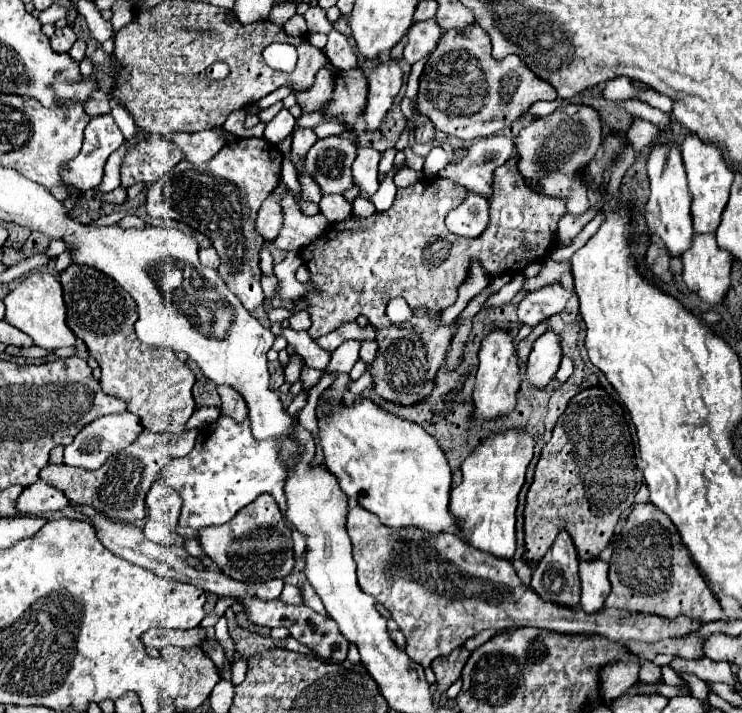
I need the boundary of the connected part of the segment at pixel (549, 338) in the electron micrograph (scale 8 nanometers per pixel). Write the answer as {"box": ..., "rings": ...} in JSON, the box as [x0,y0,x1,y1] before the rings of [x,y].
{"box":[527,330,561,388],"rings":[[[547,330],[537,338],[527,362],[527,378],[531,384],[545,388],[555,376],[561,362],[561,336]]]}

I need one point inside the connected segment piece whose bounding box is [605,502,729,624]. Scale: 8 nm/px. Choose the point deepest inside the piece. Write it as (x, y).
(651, 571)

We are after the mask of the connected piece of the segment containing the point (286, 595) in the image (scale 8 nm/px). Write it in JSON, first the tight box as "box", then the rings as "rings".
{"box":[279,584,301,604],"rings":[[[285,584],[281,596],[279,596],[283,602],[289,602],[289,604],[301,604],[301,594],[299,594],[299,588],[293,586],[293,584]]]}

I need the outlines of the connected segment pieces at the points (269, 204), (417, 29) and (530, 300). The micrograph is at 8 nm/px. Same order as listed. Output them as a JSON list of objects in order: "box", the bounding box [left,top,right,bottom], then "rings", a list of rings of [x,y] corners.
[{"box":[255,182,285,242],"rings":[[[281,182],[281,186],[277,186],[277,190],[273,194],[269,194],[269,198],[263,202],[257,220],[255,220],[255,230],[261,234],[261,238],[265,242],[273,242],[279,234],[283,216],[281,216],[281,196],[285,192],[285,184]]]},{"box":[405,18,443,64],"rings":[[[435,18],[413,24],[411,30],[409,30],[409,34],[407,34],[409,42],[405,46],[405,60],[409,64],[415,64],[421,58],[429,56],[435,50],[441,34],[443,34],[443,30],[439,28],[439,24],[437,24]]]},{"box":[519,284,571,326],"rings":[[[549,284],[543,286],[535,292],[529,292],[521,302],[519,302],[519,320],[527,326],[537,326],[541,320],[547,320],[553,314],[559,314],[571,292],[565,290],[561,284]]]}]

